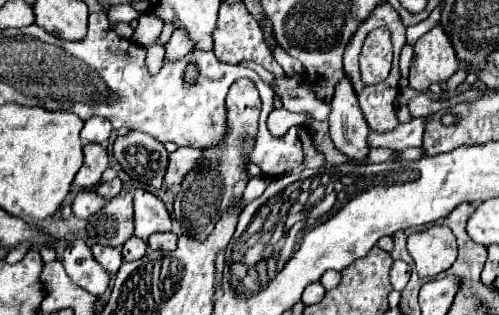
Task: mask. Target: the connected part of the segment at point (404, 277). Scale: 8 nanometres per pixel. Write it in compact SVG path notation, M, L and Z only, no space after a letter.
M396 260L392 266L392 272L390 272L390 280L392 280L394 290L402 292L404 286L408 284L408 278L410 278L410 266L402 260Z

